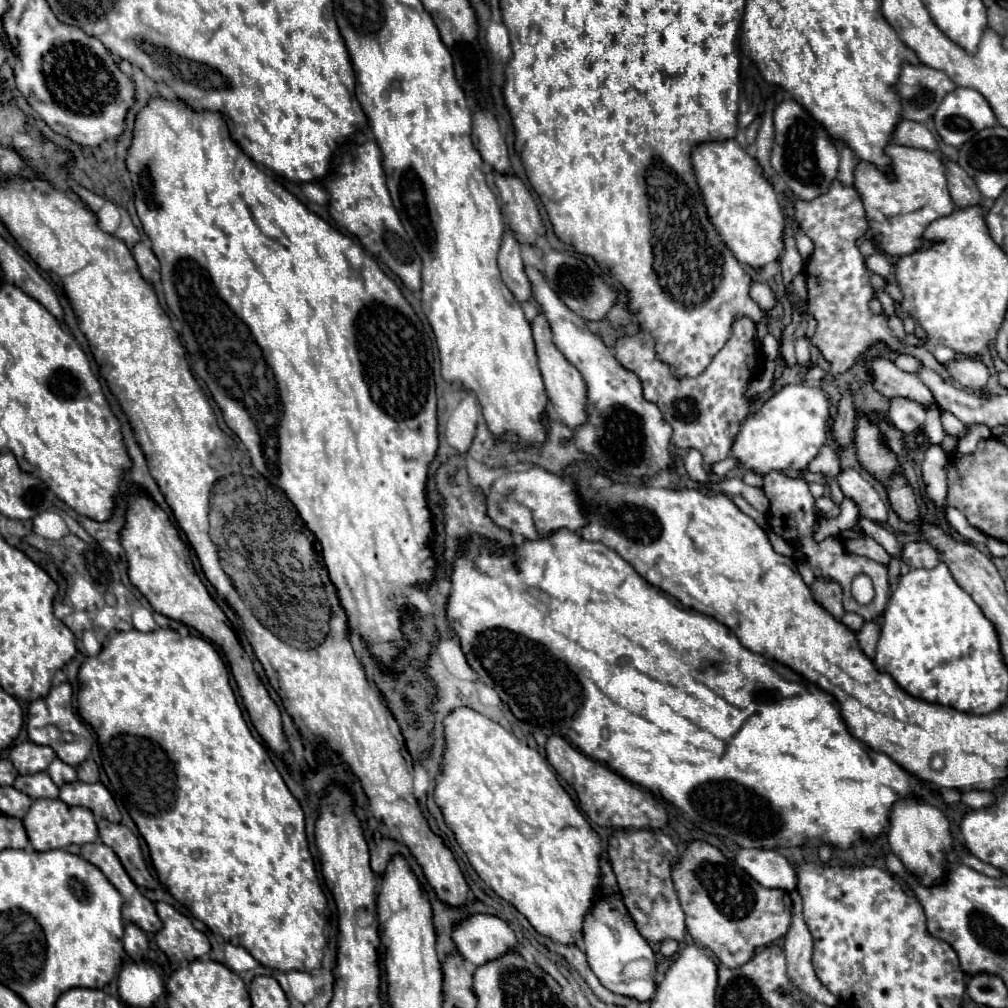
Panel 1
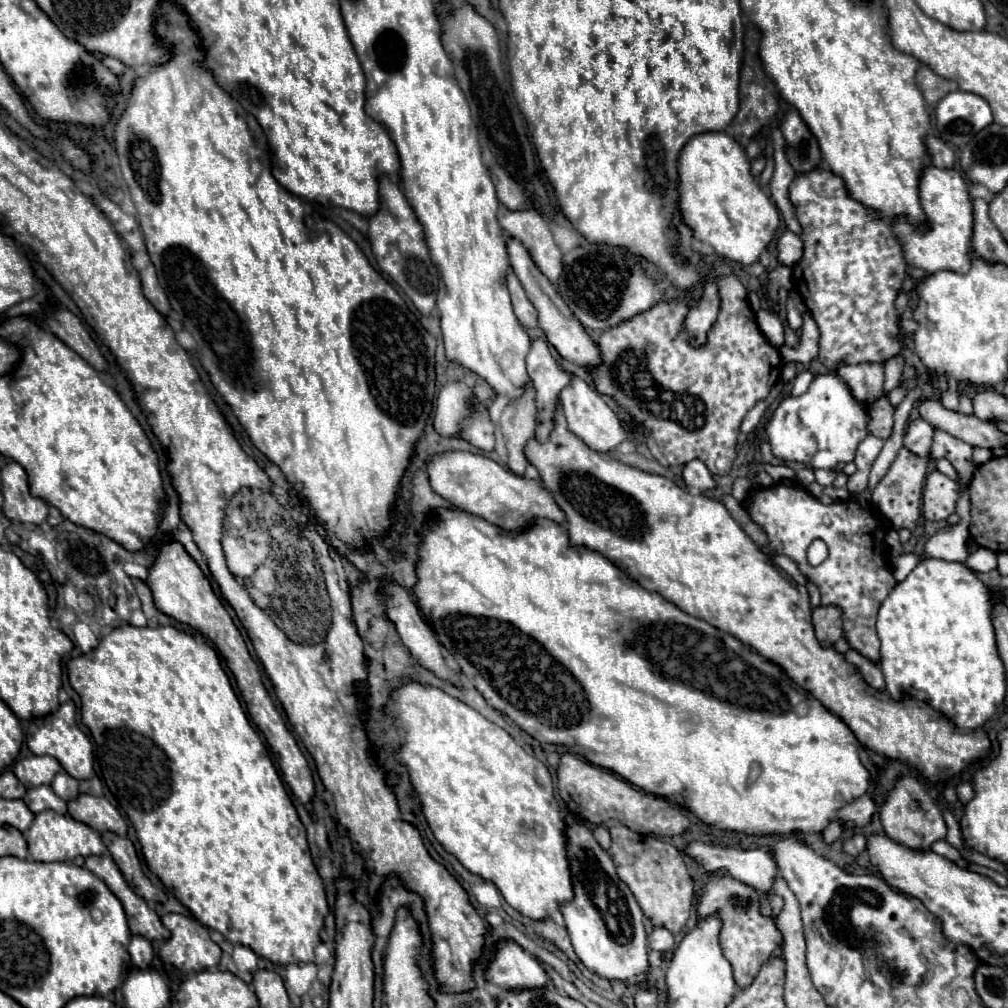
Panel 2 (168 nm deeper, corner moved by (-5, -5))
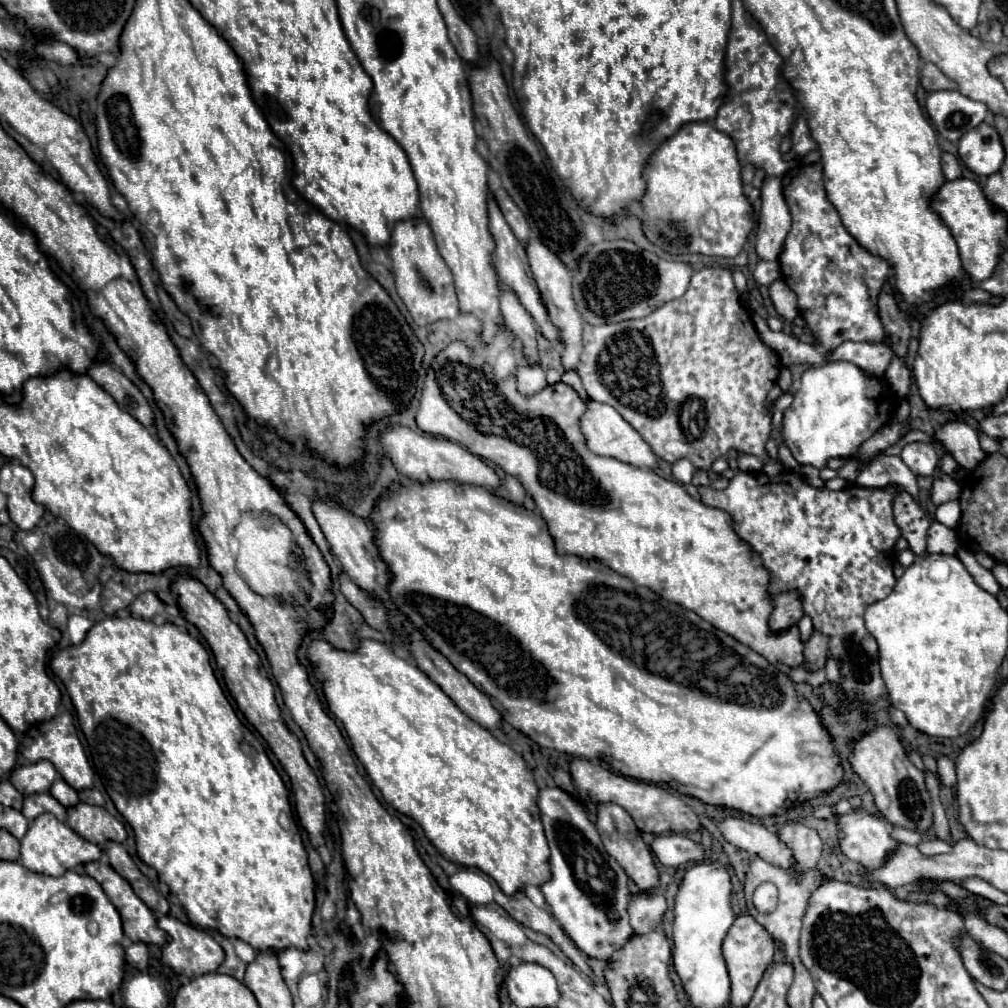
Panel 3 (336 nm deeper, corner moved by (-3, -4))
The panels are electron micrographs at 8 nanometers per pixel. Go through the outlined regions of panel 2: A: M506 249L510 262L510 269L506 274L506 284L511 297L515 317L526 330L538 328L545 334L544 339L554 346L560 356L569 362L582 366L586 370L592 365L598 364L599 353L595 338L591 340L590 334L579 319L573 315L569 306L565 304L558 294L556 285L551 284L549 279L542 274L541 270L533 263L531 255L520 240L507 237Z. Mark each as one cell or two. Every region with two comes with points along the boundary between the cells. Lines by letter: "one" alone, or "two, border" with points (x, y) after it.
A: two, border (511, 268), (514, 275), (520, 281), (528, 300), (536, 310), (538, 326)

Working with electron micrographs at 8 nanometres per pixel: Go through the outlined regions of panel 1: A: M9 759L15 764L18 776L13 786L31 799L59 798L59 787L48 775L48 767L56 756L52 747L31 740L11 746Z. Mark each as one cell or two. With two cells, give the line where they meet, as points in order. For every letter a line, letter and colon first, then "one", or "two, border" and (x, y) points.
A: two, border (46, 772), (41, 770), (29, 774), (19, 774)

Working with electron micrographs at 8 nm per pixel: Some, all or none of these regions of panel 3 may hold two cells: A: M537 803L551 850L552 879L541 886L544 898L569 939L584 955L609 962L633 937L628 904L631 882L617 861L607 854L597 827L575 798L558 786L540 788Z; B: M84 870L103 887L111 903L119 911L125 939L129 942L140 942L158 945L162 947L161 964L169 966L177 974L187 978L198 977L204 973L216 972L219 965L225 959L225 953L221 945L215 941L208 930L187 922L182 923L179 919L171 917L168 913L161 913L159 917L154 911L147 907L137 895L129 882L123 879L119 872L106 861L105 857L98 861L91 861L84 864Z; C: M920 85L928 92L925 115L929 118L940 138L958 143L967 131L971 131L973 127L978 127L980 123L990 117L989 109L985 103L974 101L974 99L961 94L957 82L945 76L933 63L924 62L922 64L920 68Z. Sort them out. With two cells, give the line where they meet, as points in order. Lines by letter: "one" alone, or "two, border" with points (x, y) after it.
A: one
B: two, border (157, 917), (158, 926), (168, 936), (168, 940), (161, 946)
C: two, border (957, 90), (941, 89), (932, 90), (928, 93)

